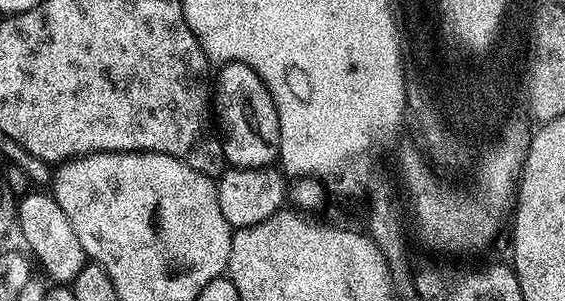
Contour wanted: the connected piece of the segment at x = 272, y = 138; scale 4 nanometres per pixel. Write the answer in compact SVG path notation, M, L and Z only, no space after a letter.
M225 61L214 73L214 117L224 143L224 159L238 169L262 169L280 156L280 128L274 99L246 63Z

